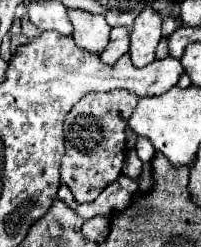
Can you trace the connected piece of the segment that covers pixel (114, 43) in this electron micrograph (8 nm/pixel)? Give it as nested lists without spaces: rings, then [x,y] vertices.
[[[113,27],[111,35],[109,35],[109,43],[101,51],[99,57],[105,65],[113,65],[127,51],[129,51],[129,29],[127,27]]]

